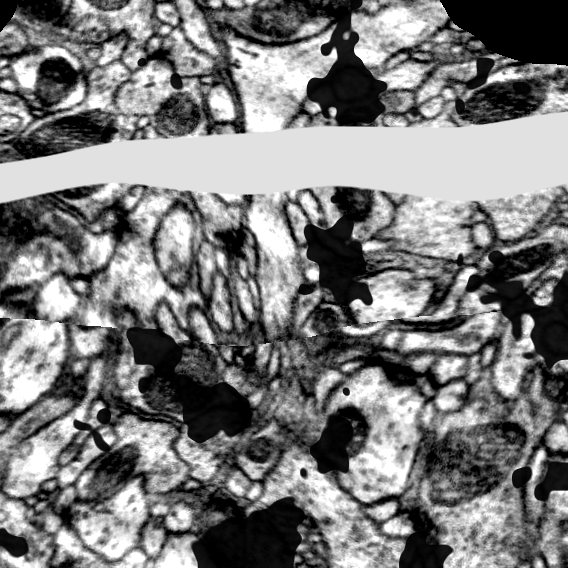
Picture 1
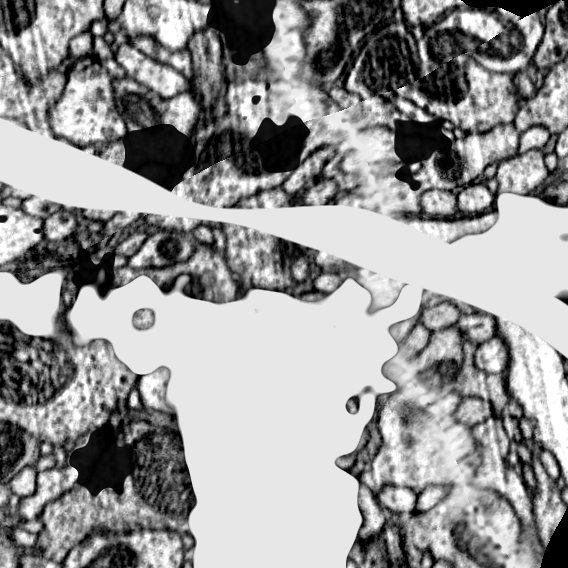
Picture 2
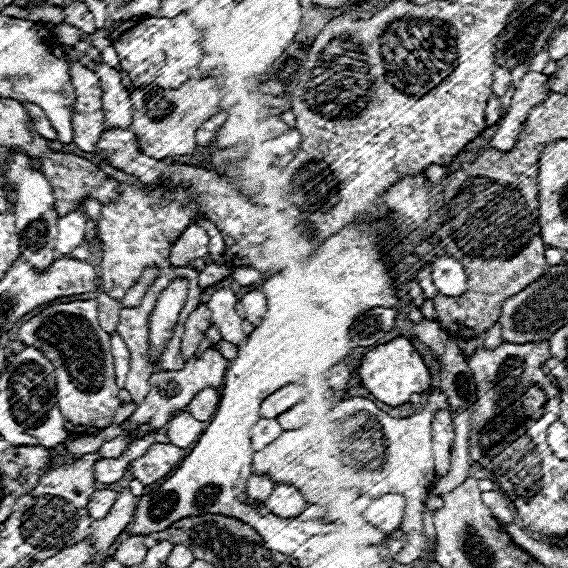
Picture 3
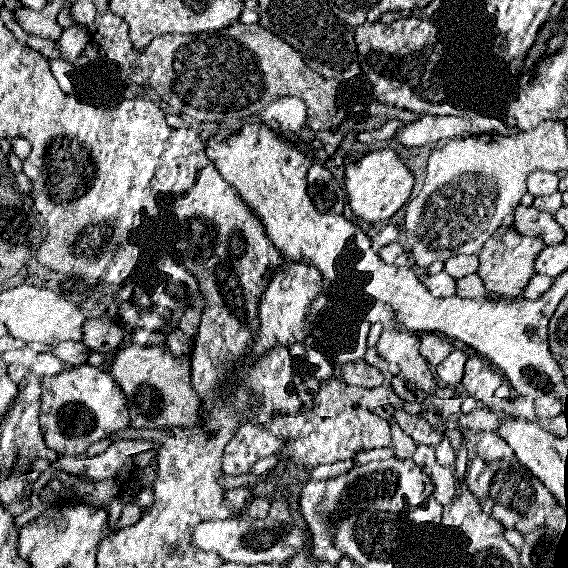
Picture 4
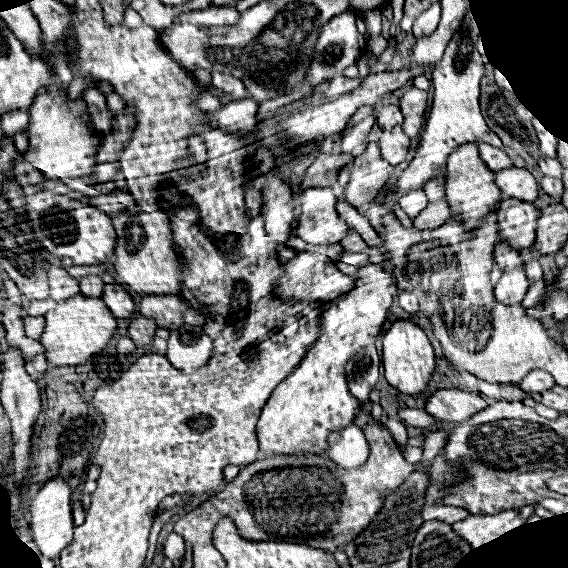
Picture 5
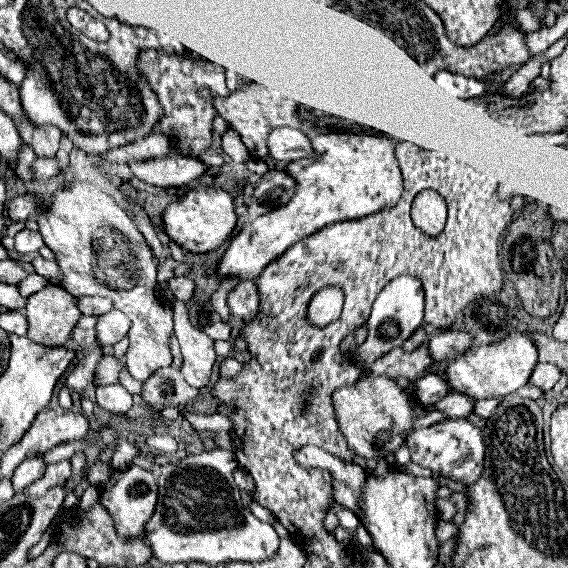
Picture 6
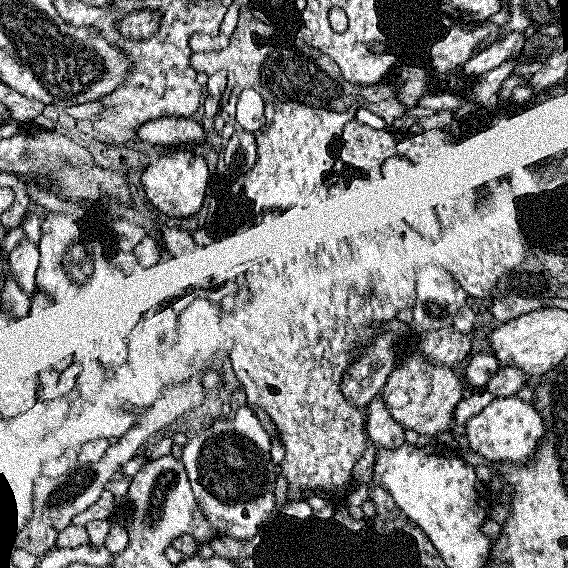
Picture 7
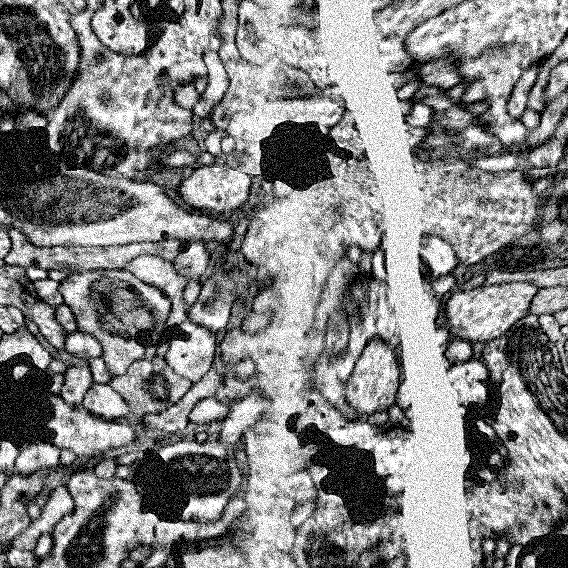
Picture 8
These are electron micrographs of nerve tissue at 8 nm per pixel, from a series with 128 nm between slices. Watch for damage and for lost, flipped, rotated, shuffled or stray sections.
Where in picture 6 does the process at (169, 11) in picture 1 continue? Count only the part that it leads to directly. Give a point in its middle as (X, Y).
(31, 469)

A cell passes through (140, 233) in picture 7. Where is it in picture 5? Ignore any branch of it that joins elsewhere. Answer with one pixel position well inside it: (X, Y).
(408, 302)

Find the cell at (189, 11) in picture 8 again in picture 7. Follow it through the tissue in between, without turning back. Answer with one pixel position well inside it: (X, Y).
(162, 83)

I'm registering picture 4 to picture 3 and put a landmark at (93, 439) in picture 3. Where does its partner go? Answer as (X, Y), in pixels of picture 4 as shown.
(432, 468)

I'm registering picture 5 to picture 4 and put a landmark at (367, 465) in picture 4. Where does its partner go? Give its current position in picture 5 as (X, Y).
(310, 85)

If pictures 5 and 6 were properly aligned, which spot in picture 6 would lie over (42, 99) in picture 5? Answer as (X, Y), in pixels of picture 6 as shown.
(422, 540)

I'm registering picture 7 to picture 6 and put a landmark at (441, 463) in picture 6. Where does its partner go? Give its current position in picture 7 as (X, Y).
(503, 450)

